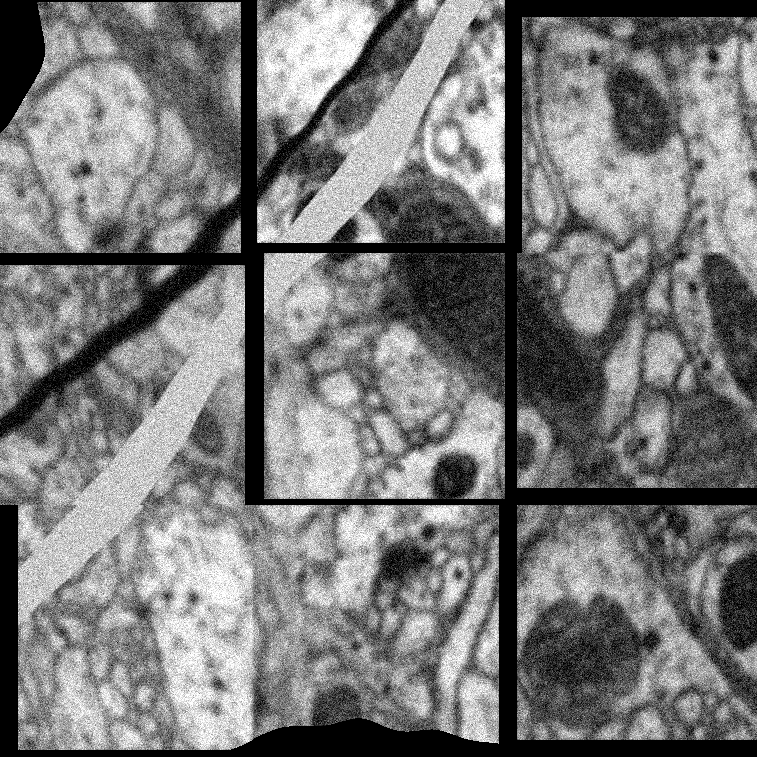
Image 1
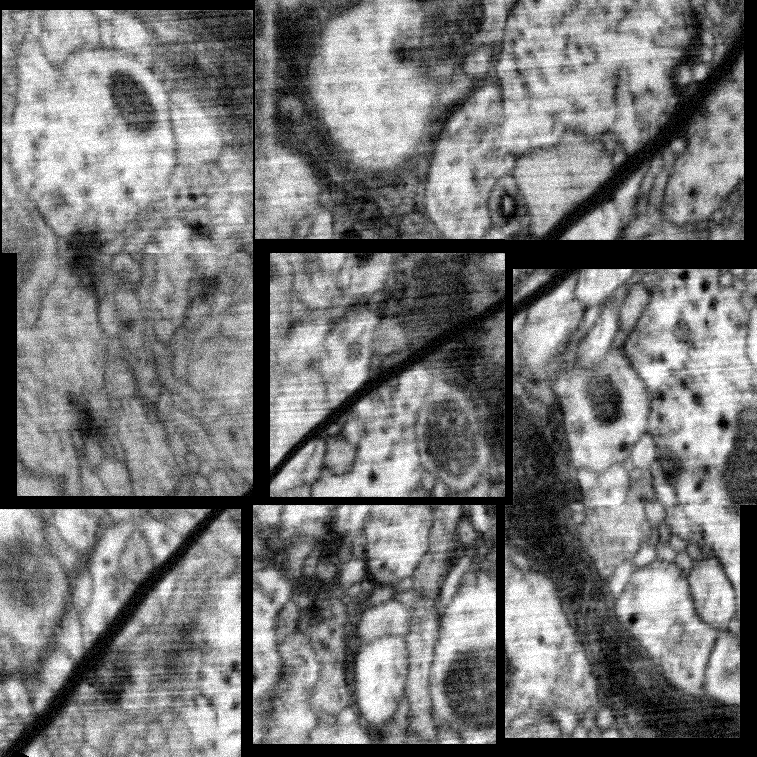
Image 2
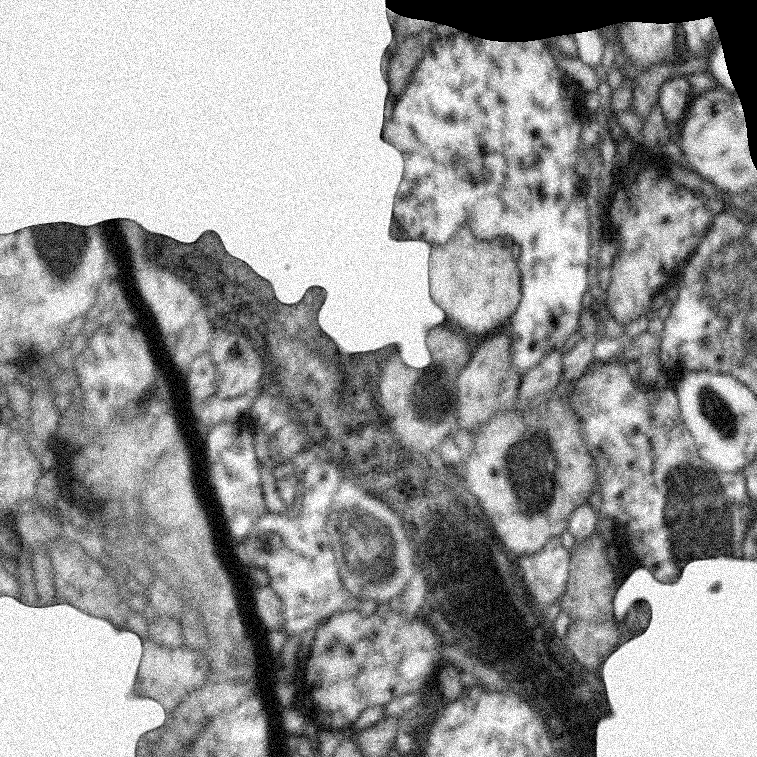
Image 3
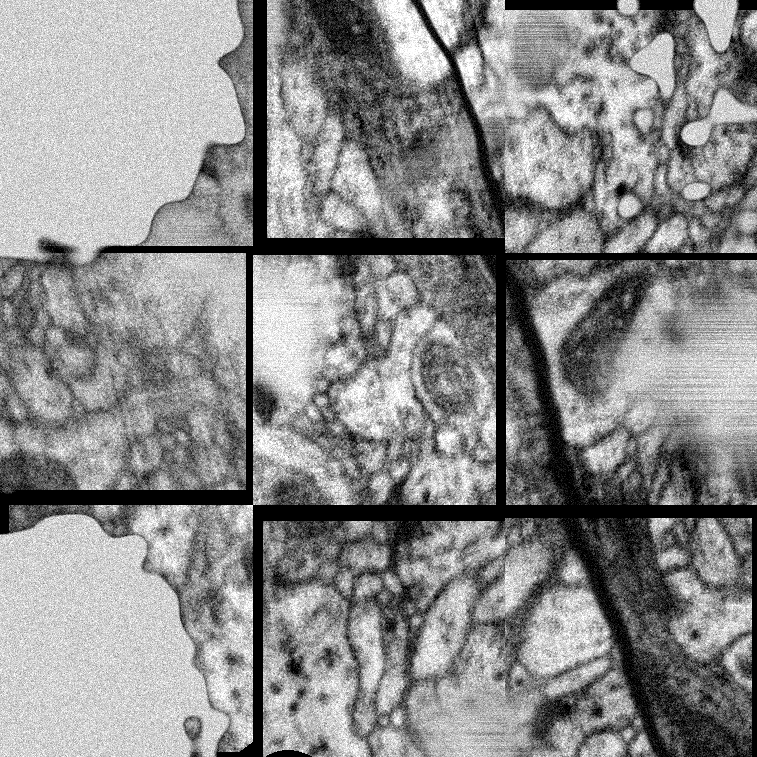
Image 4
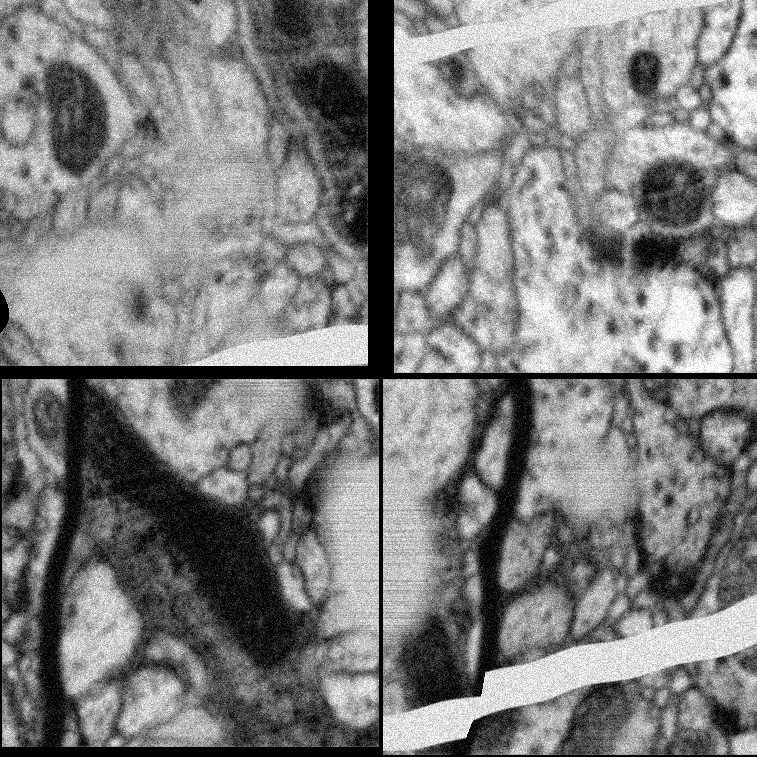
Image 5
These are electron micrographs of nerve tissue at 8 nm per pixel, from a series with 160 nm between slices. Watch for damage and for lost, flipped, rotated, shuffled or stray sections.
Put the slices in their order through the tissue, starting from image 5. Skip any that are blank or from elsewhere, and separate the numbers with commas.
5, 4, 3, 2, 1

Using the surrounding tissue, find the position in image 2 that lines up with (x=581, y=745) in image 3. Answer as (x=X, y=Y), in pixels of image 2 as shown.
(x=599, y=634)

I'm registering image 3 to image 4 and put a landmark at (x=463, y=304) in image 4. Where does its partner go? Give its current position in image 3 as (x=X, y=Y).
(x=368, y=444)

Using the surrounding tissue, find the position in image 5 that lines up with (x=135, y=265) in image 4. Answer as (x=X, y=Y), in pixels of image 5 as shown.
(x=96, y=314)

